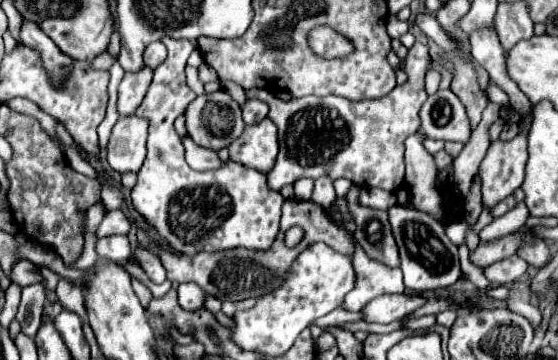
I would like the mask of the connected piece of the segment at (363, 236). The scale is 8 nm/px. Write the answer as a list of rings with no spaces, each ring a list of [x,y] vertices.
[[[345,195],[349,213],[355,217],[357,231],[355,241],[363,247],[369,259],[375,259],[387,267],[399,267],[399,253],[391,233],[391,225],[387,221],[387,211],[363,207],[357,203],[355,195]]]

